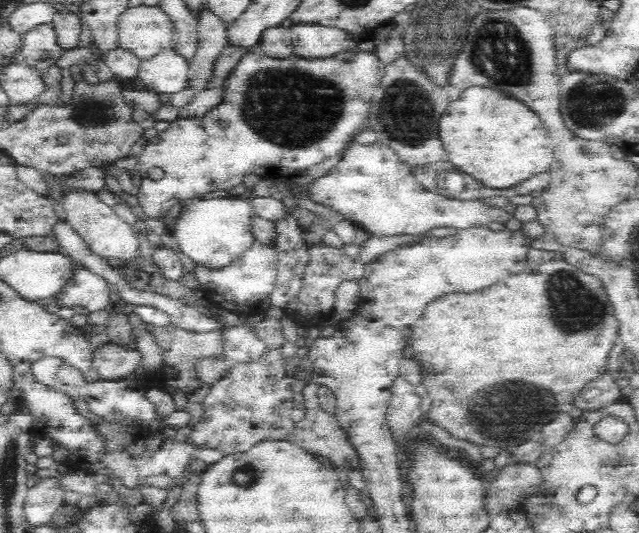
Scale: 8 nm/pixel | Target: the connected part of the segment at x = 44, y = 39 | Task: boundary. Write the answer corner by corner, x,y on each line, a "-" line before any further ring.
52,23
40,24
26,34
22,34
23,43
17,59
33,67
40,73
55,66
62,56
62,48
56,41
56,33

